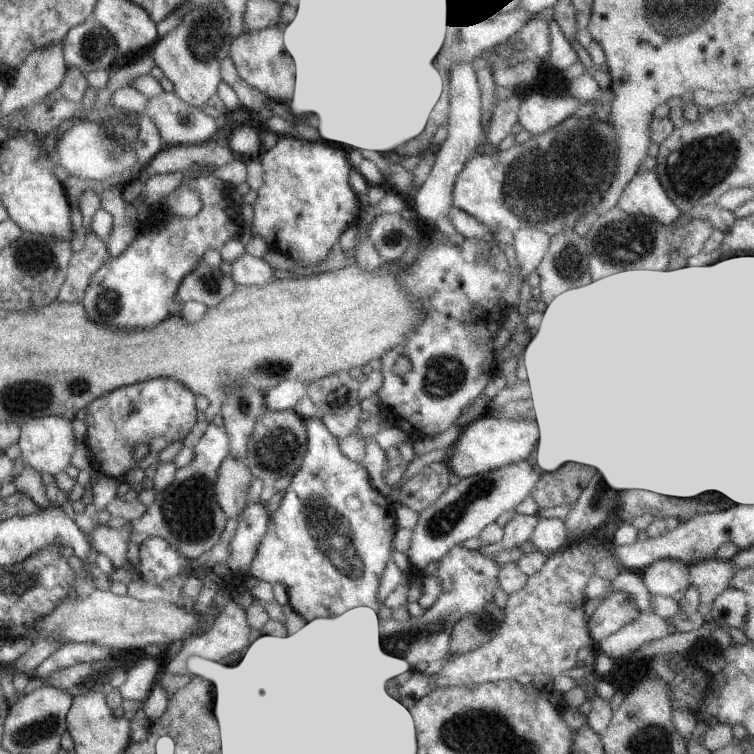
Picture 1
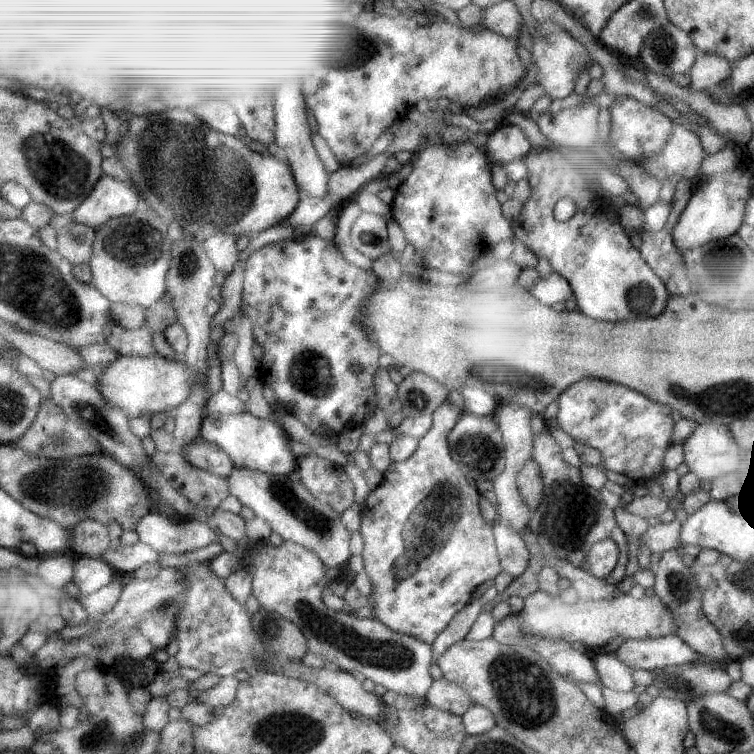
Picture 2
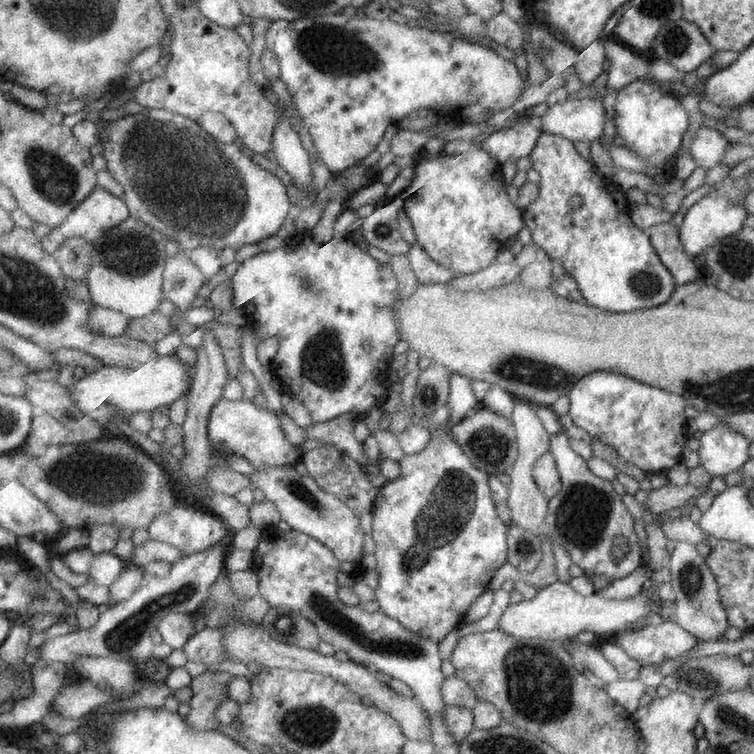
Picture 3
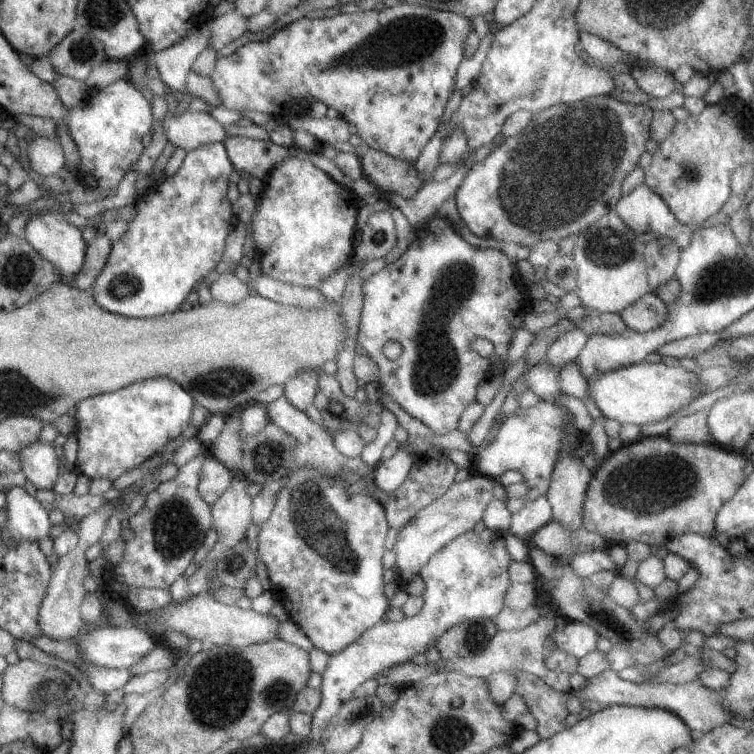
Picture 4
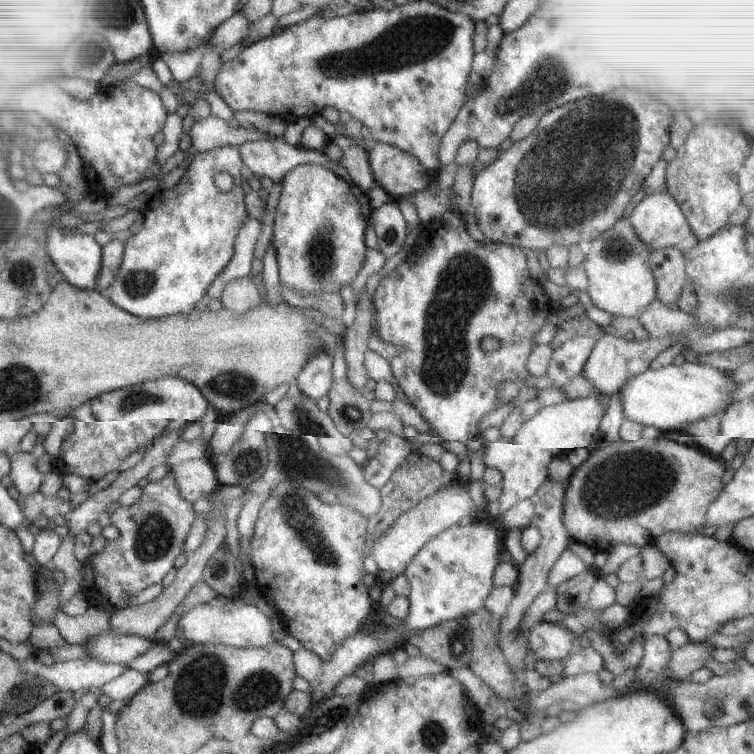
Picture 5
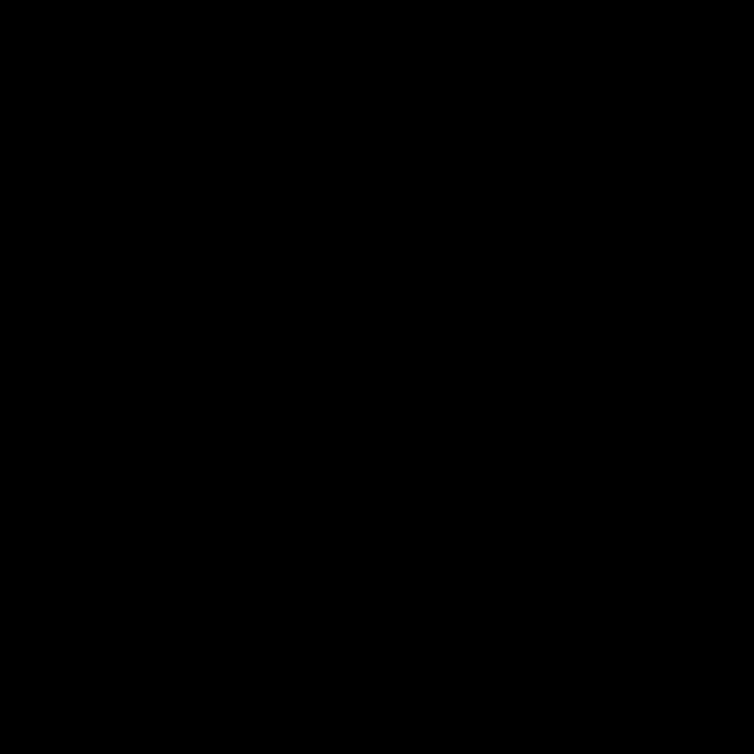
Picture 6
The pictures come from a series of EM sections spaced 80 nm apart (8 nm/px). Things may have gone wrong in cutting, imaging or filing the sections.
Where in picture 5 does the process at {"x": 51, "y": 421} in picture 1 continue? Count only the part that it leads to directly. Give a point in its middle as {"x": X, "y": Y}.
{"x": 26, "y": 479}

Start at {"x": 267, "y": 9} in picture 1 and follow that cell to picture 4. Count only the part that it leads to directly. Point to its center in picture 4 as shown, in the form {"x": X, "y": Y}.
{"x": 231, "y": 26}

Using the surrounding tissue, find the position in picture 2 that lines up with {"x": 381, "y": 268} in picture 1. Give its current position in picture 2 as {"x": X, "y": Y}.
{"x": 372, "y": 268}

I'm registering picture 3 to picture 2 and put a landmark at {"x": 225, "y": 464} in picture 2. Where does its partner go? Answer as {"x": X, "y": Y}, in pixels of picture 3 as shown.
{"x": 235, "y": 457}

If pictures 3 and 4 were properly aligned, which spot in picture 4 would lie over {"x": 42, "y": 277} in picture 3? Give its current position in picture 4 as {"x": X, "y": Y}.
{"x": 701, "y": 270}

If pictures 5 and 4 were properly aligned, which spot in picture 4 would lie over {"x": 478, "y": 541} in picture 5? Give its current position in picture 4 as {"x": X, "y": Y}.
{"x": 492, "y": 541}

